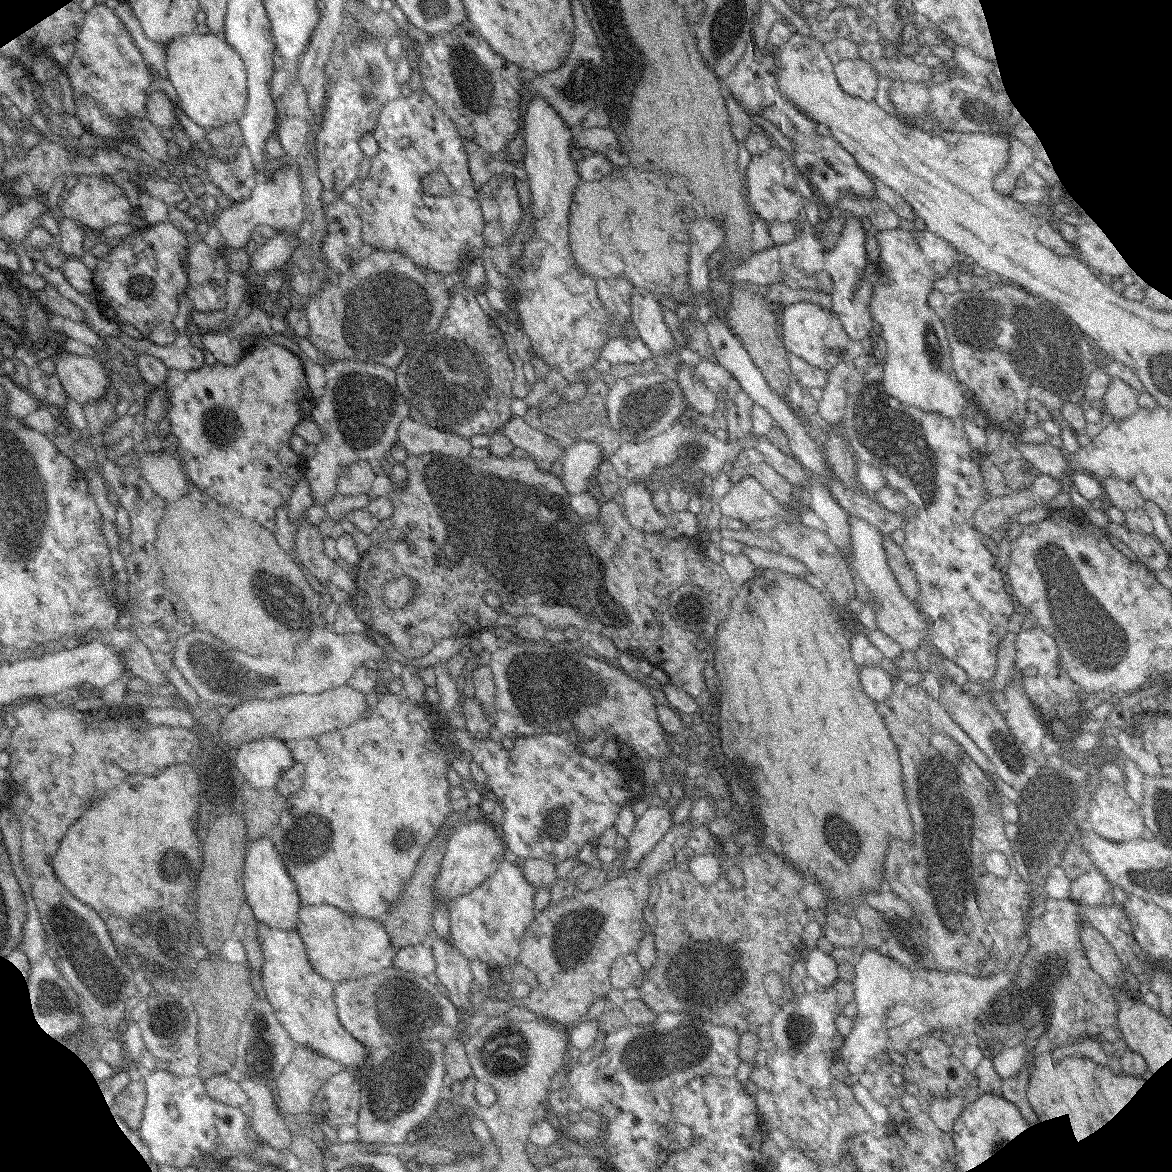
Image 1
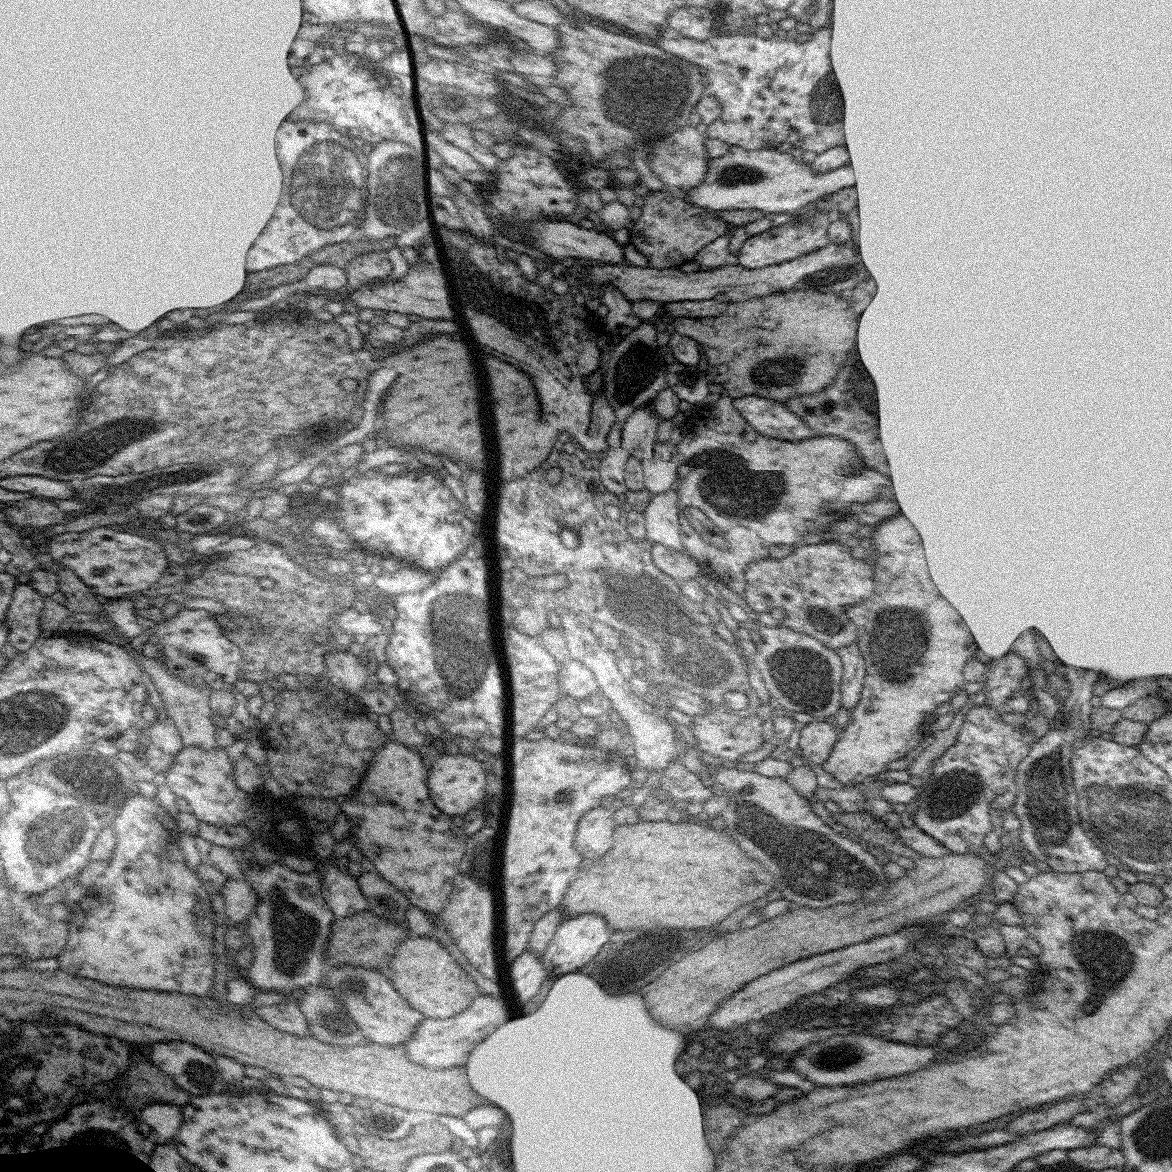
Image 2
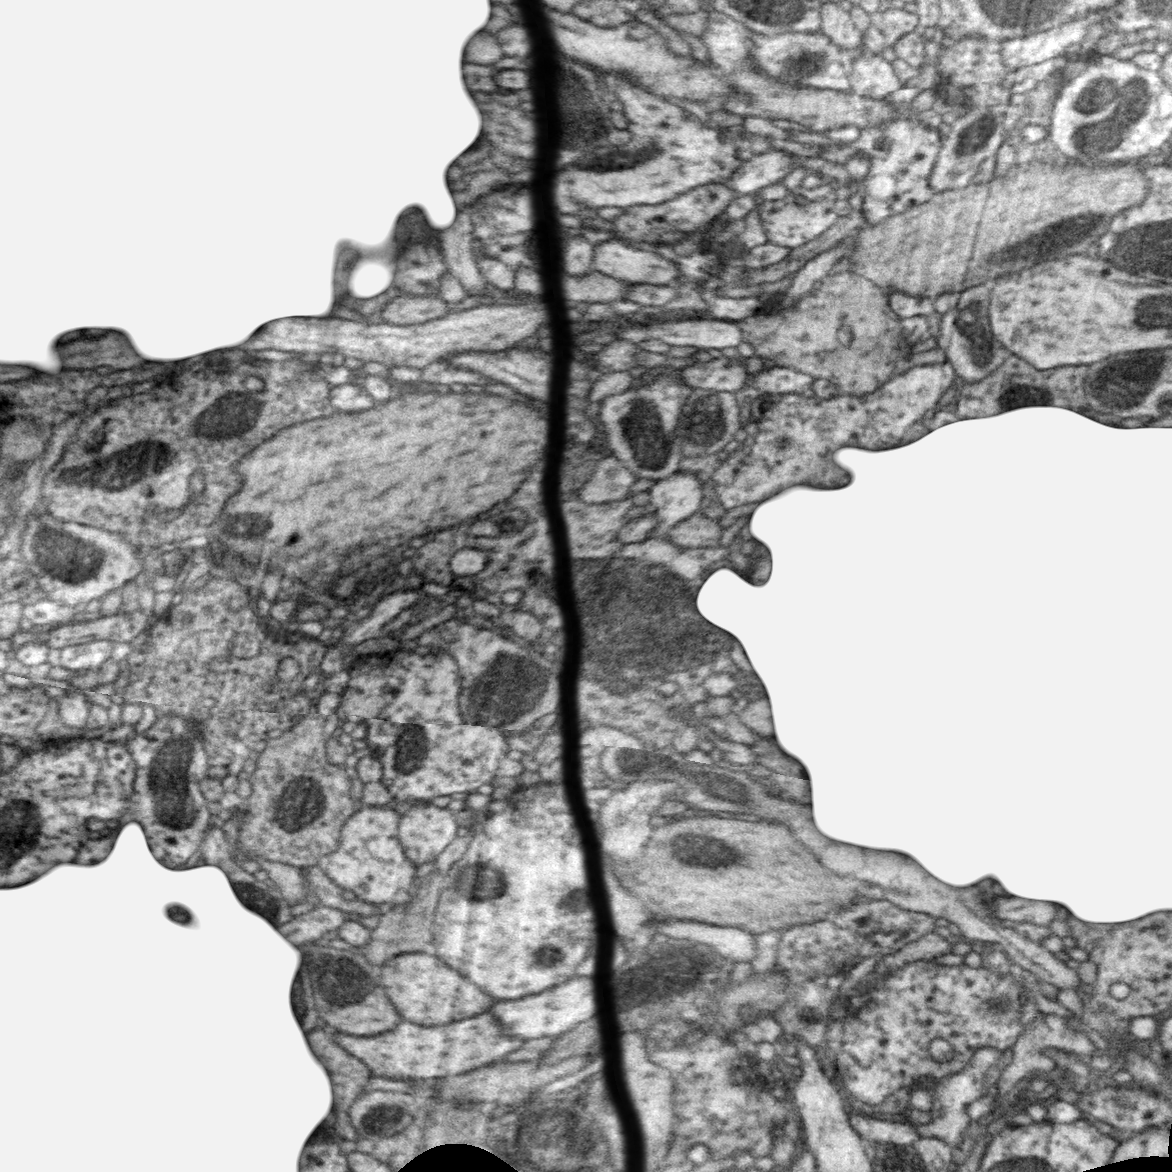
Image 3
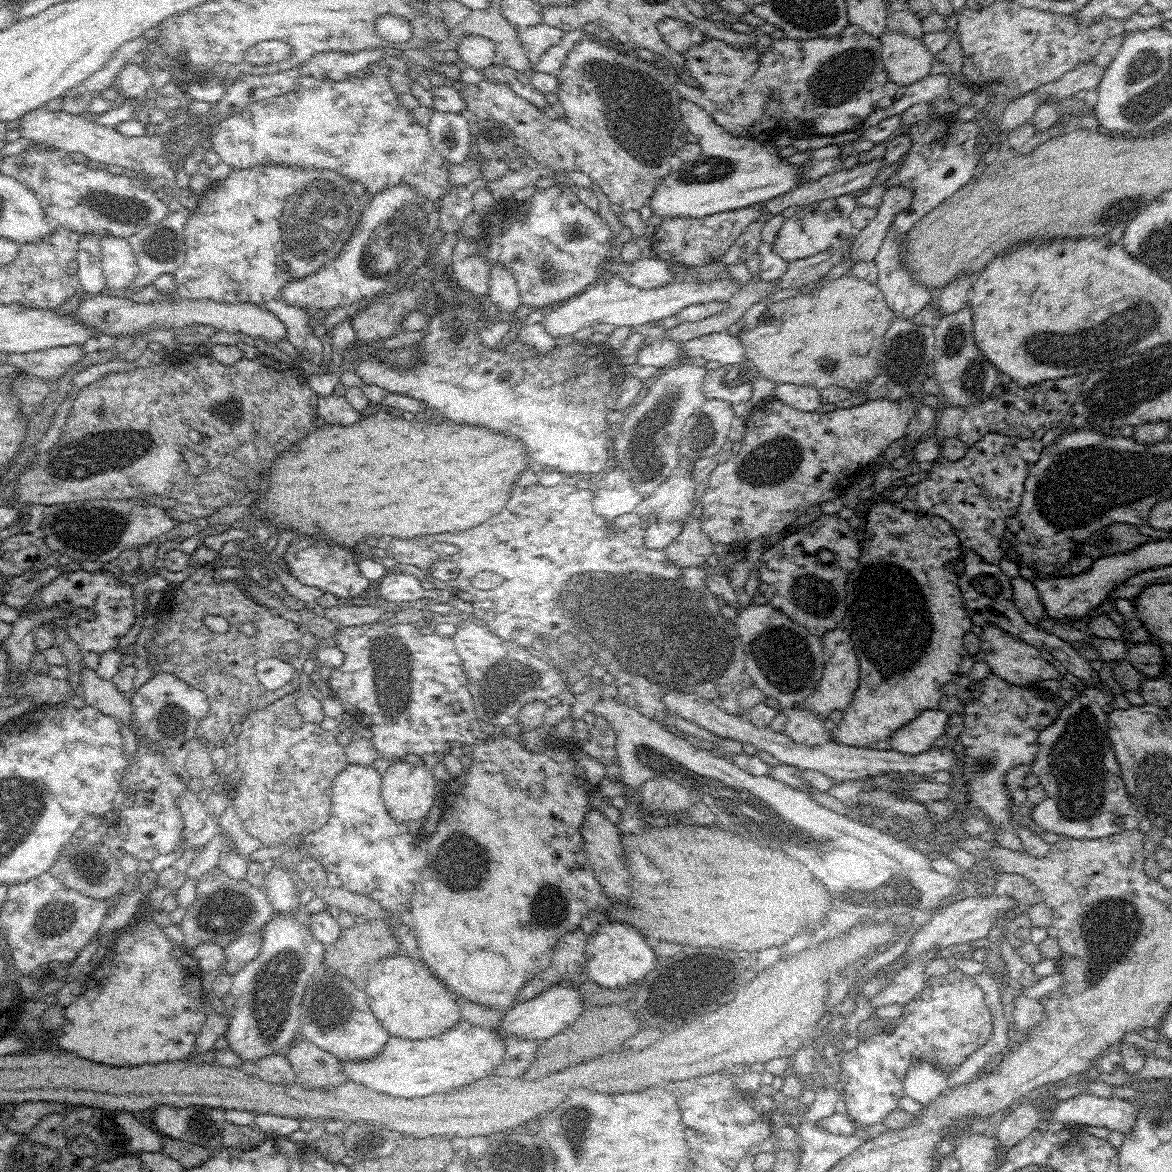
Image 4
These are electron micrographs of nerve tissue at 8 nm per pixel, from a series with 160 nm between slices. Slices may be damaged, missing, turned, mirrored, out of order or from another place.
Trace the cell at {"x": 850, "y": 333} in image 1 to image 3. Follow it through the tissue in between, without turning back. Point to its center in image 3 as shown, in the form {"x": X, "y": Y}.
{"x": 663, "y": 224}

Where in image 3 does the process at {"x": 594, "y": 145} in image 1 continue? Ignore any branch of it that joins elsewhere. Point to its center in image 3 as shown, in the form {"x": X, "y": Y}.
{"x": 907, "y": 308}

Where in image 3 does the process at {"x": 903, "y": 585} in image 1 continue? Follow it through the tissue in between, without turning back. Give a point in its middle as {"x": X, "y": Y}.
{"x": 404, "y": 311}

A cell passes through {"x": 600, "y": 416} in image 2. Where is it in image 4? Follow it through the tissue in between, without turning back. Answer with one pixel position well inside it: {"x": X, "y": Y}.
{"x": 614, "y": 499}

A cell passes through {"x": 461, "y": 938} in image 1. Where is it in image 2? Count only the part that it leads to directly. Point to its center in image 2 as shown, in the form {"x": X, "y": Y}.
{"x": 410, "y": 842}

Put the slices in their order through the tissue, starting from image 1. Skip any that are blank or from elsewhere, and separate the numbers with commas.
1, 3, 4, 2

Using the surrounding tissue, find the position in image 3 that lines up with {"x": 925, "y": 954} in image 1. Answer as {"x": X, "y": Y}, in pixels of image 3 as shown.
{"x": 93, "y": 524}

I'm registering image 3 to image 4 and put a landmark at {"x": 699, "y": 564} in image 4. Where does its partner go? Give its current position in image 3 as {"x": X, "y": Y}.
{"x": 700, "y": 550}

